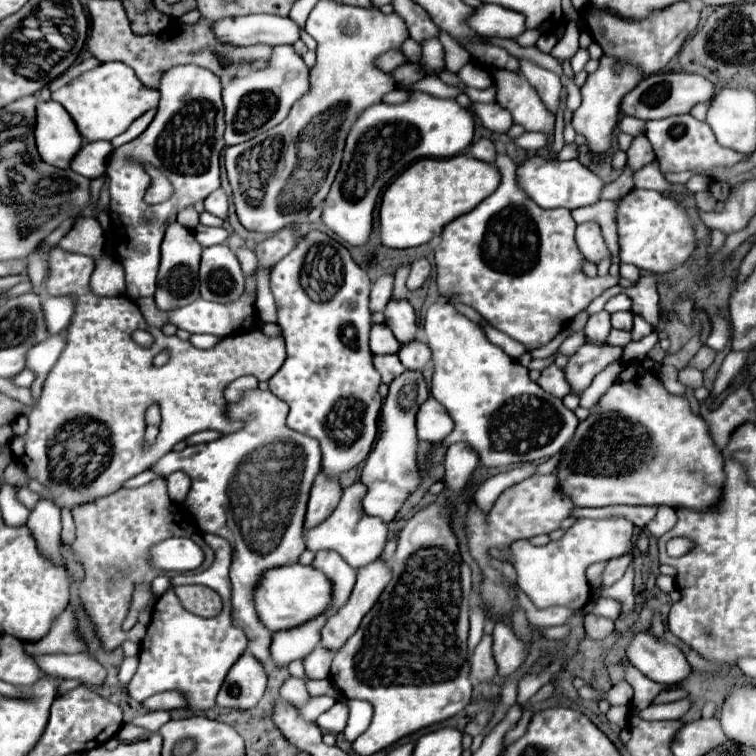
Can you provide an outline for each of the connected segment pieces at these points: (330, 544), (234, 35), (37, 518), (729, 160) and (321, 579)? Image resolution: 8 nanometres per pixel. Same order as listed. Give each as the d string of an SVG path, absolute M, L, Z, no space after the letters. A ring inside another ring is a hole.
M355 481L349 485L337 505L337 509L319 525L311 527L305 531L305 545L309 551L317 553L323 549L337 551L353 569L363 567L371 561L375 561L385 547L385 541L388 540L388 526L383 523L379 517L366 515L361 507L361 501L367 493L367 485L361 481Z
M241 15L223 17L211 21L211 29L219 43L229 43L235 47L251 45L285 45L299 39L299 27L289 17L277 15Z
M39 499L37 505L31 509L27 527L31 529L33 537L39 543L41 553L51 559L53 563L67 565L59 551L59 541L61 541L61 517L59 517L59 507L49 501L49 499Z
M675 115L675 117L661 119L661 121L647 121L645 135L653 145L653 151L657 155L657 161L659 161L663 173L693 171L695 175L711 177L709 171L713 167L733 167L733 165L749 159L743 153L721 147L717 143L711 127L705 121L697 121L693 115Z
M299 563L265 571L261 575L257 587L253 589L253 605L255 605L257 617L261 619L261 623L265 627L269 627L271 633L297 627L297 625L305 623L307 619L317 617L321 611L325 611L329 601L331 601L329 579L321 571L313 569L311 565L305 567Z

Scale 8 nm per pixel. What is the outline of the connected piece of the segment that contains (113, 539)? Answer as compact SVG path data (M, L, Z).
M157 477L137 489L119 489L111 495L75 505L71 513L77 525L77 539L73 547L85 569L85 579L79 585L79 605L93 623L95 635L105 651L113 651L125 641L139 643L145 635L143 625L135 625L129 631L123 631L121 625L129 613L135 585L149 585L157 575L163 575L163 571L151 569L147 563L151 545L167 537L193 539L205 553L199 572L205 571L215 558L212 549L205 545L195 519L187 511L175 509L175 503L167 495L167 483L163 477Z

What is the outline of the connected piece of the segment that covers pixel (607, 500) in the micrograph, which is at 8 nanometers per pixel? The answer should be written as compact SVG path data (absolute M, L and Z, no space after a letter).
M639 363L627 365L607 393L593 407L591 415L579 423L573 439L561 451L561 461L555 469L557 483L577 507L605 505L669 505L707 509L717 503L723 485L721 451L713 447L703 417L691 411L685 397L673 395L665 385Z

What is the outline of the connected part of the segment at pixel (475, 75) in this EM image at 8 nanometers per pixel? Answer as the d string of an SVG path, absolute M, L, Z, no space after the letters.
M467 63L459 73L459 79L469 85L469 87L475 87L475 89L485 89L489 85L493 85L493 79L489 77L489 73L485 71L485 67L479 67L475 63Z

